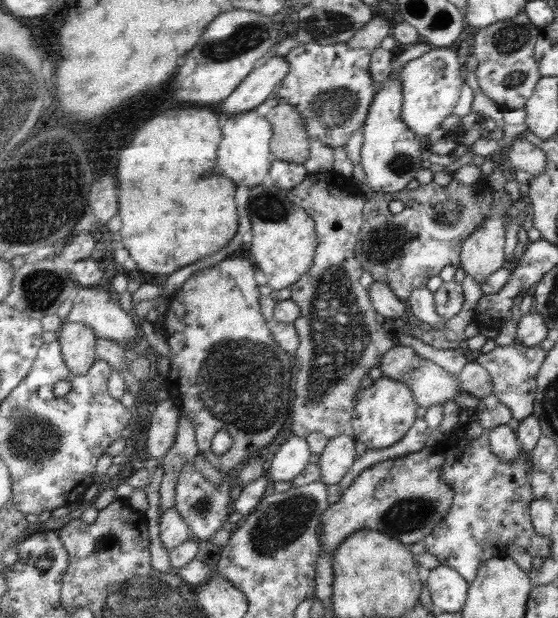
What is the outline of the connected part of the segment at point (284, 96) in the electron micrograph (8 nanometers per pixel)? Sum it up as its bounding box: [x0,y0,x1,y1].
[279,42,380,150]

